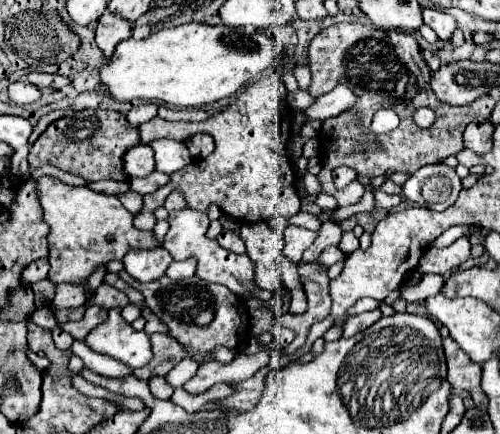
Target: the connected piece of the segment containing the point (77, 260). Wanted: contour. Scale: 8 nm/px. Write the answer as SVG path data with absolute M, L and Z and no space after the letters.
M43 175L35 179L35 189L39 195L39 203L43 207L45 221L51 227L51 233L47 237L49 239L47 259L51 265L49 281L53 281L55 285L73 283L73 285L87 287L87 279L97 267L103 267L113 259L123 259L125 253L131 249L155 249L157 247L157 241L151 231L139 231L133 227L133 215L121 205L121 201L115 195L97 193L97 191L91 191L89 187L71 187L51 175Z

